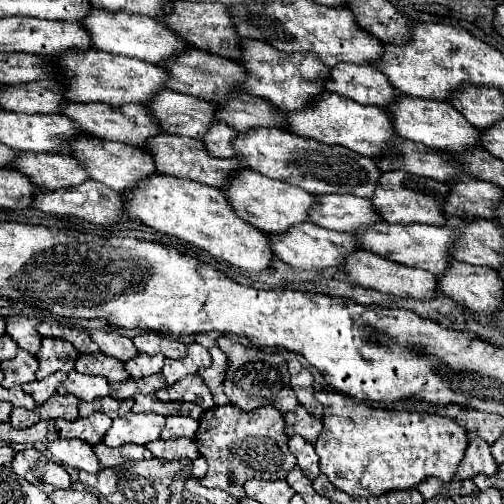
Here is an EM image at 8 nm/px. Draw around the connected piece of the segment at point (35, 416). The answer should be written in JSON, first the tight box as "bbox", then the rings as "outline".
{"bbox":[11,407,43,429],"outline":[[[37,407],[37,409],[33,409],[33,411],[27,411],[27,409],[13,409],[13,411],[11,411],[11,425],[13,425],[15,429],[25,429],[25,427],[37,423],[39,419],[43,419],[41,407]]]}

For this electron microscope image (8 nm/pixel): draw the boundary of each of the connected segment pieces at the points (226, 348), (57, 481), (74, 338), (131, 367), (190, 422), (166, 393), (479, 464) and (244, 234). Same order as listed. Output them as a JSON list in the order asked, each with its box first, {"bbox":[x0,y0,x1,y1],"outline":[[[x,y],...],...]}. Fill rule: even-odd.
[{"bbox":[217,335,297,413],"outline":[[[225,335],[217,339],[217,347],[227,355],[227,361],[229,361],[223,387],[225,387],[225,395],[229,397],[233,405],[237,405],[243,411],[273,405],[281,413],[293,411],[293,407],[297,407],[297,397],[293,395],[293,389],[289,385],[289,371],[287,371],[287,361],[283,355],[271,349],[247,347],[243,343],[231,341]]]},{"bbox":[11,449,71,489],"outline":[[[37,449],[19,451],[11,465],[13,465],[13,471],[29,479],[29,483],[51,483],[57,489],[71,487],[71,477],[65,471],[65,467],[59,463],[53,463]]]},{"bbox":[37,323,97,353],"outline":[[[39,323],[37,327],[41,337],[53,337],[53,339],[65,339],[73,343],[73,347],[79,353],[97,353],[97,345],[91,341],[89,333],[71,329],[71,327],[61,327],[61,325],[49,325],[49,323]]]},{"bbox":[125,355,165,379],"outline":[[[137,355],[135,359],[129,359],[125,363],[125,371],[133,379],[147,377],[147,375],[155,375],[155,373],[161,371],[163,361],[165,361],[163,355]]]},{"bbox":[161,417,199,439],"outline":[[[167,417],[167,423],[161,431],[163,439],[171,439],[171,437],[195,437],[199,423],[191,417]]]},{"bbox":[155,375,213,411],"outline":[[[187,375],[183,379],[175,381],[173,385],[157,391],[155,397],[161,399],[161,401],[177,401],[177,399],[193,401],[193,403],[201,405],[205,411],[213,407],[211,391],[209,391],[209,387],[203,383],[203,379],[199,375]]]},{"bbox":[455,439,497,479],"outline":[[[471,439],[465,451],[465,459],[459,463],[455,471],[455,479],[471,479],[479,473],[493,475],[497,471],[497,463],[489,451],[489,443],[483,439]]]},{"bbox":[123,173,273,271],"outline":[[[153,173],[143,179],[135,191],[125,191],[123,197],[123,211],[129,219],[137,219],[143,225],[153,227],[155,231],[187,241],[235,267],[241,267],[245,271],[261,271],[269,267],[269,261],[273,259],[273,255],[269,255],[269,239],[265,239],[265,233],[257,231],[243,219],[237,219],[237,215],[233,215],[233,209],[229,209],[229,201],[225,199],[221,189],[189,179]]]}]

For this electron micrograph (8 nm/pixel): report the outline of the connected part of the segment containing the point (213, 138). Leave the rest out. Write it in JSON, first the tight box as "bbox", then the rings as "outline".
{"bbox":[203,123,237,159],"outline":[[[213,123],[213,127],[209,127],[209,131],[203,137],[205,151],[209,151],[209,155],[217,159],[231,159],[233,157],[231,139],[235,137],[237,131],[233,131],[233,127],[225,127],[225,123]]]}

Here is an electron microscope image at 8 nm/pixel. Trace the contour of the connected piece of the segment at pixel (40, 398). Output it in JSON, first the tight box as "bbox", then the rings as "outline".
{"bbox":[23,373,63,403],"outline":[[[53,373],[49,375],[47,379],[43,381],[31,381],[31,383],[25,383],[23,385],[23,391],[29,393],[37,403],[45,403],[57,389],[57,385],[61,383],[63,379],[63,373]]]}

